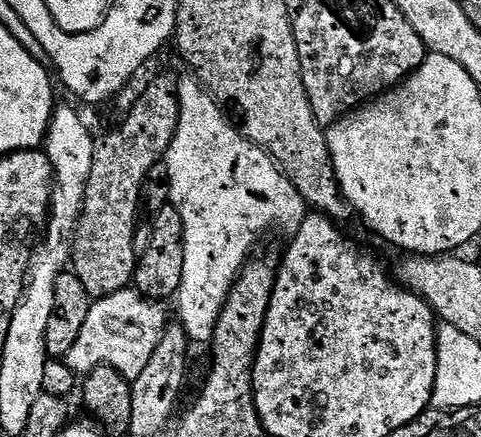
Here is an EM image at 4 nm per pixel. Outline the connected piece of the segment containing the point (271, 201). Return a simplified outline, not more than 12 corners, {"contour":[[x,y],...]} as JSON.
{"contour":[[197,78],[164,162],[184,221],[177,318],[213,340],[269,227],[308,208]]}

